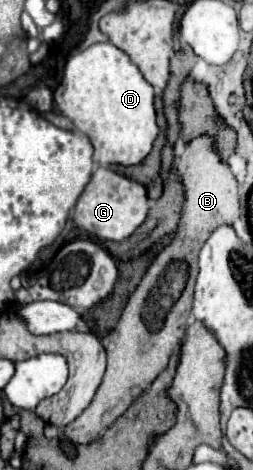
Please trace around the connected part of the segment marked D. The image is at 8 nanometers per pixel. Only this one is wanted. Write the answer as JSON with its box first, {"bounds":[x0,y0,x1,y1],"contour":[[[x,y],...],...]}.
{"bounds":[54,44,158,166],"contour":[[[92,44],[84,52],[72,56],[64,66],[64,76],[54,90],[54,102],[58,110],[74,122],[74,126],[86,134],[94,146],[94,162],[100,166],[140,164],[152,150],[152,142],[158,136],[156,112],[154,112],[154,88],[144,80],[140,70],[130,62],[130,58],[118,50],[114,44]]]}

